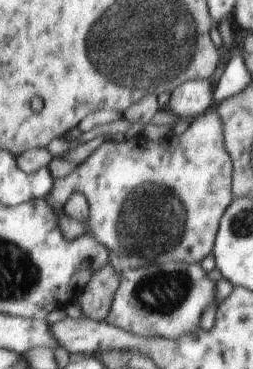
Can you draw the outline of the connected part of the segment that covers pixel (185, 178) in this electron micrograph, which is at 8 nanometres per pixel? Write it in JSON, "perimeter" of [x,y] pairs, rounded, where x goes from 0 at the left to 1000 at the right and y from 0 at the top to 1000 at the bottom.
{"perimeter":[[[854,295],[802,306],[767,322],[739,352],[700,369],[625,379],[573,369],[534,369],[494,385],[415,382],[360,412],[336,439],[265,477],[217,482],[209,509],[186,526],[186,547],[241,558],[281,526],[328,526],[352,553],[344,618],[265,623],[281,645],[320,645],[328,634],[368,634],[368,645],[455,683],[474,699],[502,699],[514,726],[557,726],[597,715],[652,715],[676,705],[731,715],[791,715],[842,678],[866,596],[921,545],[913,526],[913,425],[889,401],[881,325]]]}

